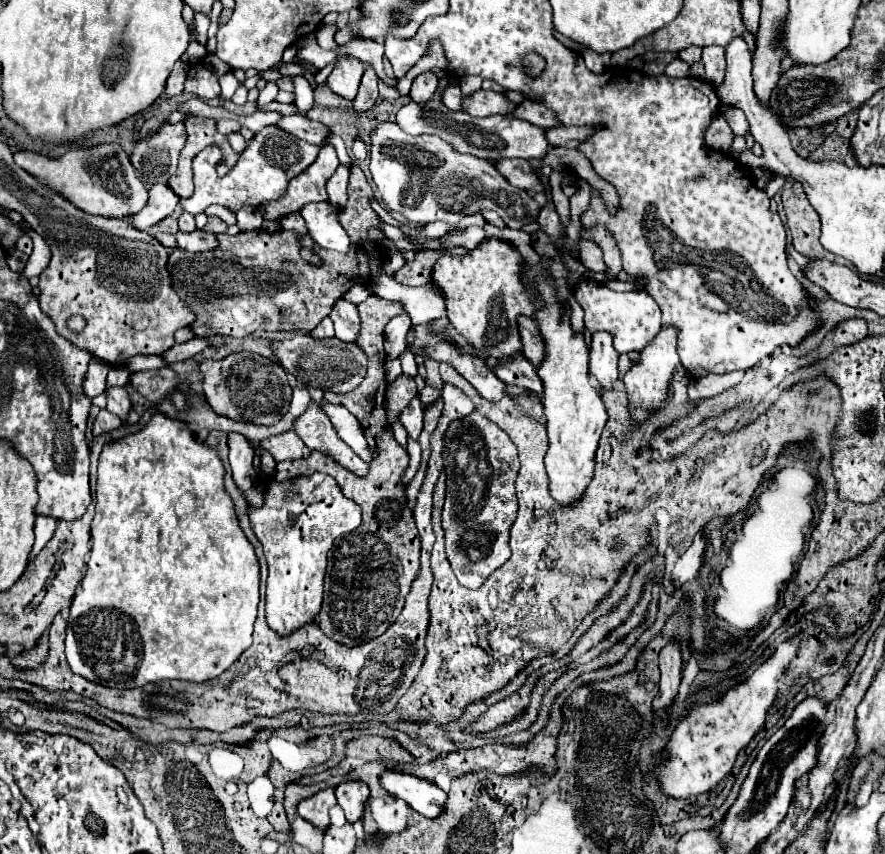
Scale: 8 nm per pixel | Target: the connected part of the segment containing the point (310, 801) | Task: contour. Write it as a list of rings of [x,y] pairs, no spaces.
[[[326,788],[320,790],[318,794],[314,794],[312,798],[306,798],[298,804],[298,816],[308,820],[312,826],[316,826],[318,830],[326,832],[330,826],[330,818],[328,818],[328,810],[336,806],[336,796],[334,790]]]

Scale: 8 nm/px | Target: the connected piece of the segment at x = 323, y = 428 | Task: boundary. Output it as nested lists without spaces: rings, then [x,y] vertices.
[[[312,402],[308,406],[308,410],[296,420],[294,424],[294,432],[302,438],[302,442],[310,448],[310,450],[318,450],[324,452],[326,456],[330,456],[336,464],[340,464],[342,468],[350,470],[352,474],[364,478],[368,476],[368,464],[364,460],[360,460],[360,456],[346,446],[336,430],[332,428],[328,416]]]

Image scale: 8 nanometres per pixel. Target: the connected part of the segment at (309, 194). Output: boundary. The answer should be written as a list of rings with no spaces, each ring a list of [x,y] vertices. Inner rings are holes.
[[[326,144],[320,148],[318,158],[310,168],[288,182],[286,192],[278,200],[270,200],[258,206],[262,218],[278,220],[284,214],[298,212],[308,202],[326,202],[326,182],[336,172],[338,158],[334,146]]]

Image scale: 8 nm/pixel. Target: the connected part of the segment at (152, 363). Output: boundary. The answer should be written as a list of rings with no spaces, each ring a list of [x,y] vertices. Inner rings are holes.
[[[134,356],[130,358],[130,372],[140,372],[140,370],[158,370],[162,366],[168,366],[168,362],[162,356]]]

